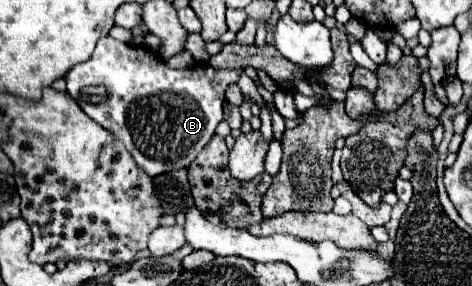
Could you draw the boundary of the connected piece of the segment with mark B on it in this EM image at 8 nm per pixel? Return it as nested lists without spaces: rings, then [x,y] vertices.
[[[104,36],[98,40],[90,60],[72,66],[64,78],[68,94],[76,100],[76,104],[94,122],[112,132],[148,176],[158,176],[164,172],[188,168],[196,154],[210,142],[216,126],[222,122],[224,92],[228,84],[238,82],[238,74],[240,70],[214,70],[208,64],[174,70],[146,46],[130,46],[126,42],[114,40],[112,36]]]

